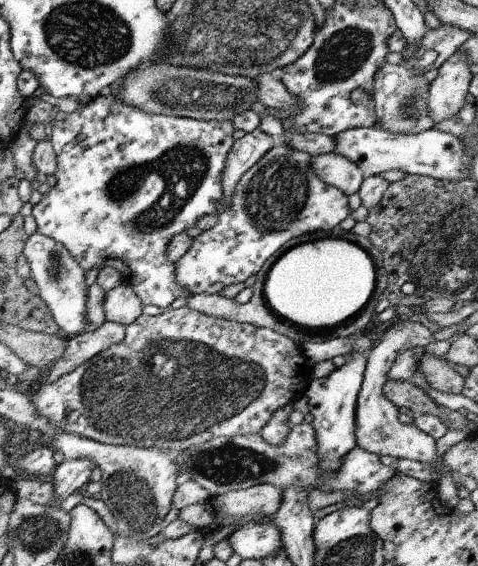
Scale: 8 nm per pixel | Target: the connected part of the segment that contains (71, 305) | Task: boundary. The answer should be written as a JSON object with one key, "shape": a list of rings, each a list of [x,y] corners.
{"shape":[[[37,231],[29,235],[23,243],[22,255],[27,261],[29,277],[36,283],[38,296],[50,310],[53,322],[59,331],[68,335],[82,333],[87,287],[84,286],[83,268],[80,267],[57,241],[47,238]]]}

